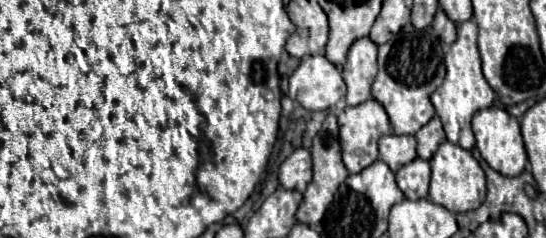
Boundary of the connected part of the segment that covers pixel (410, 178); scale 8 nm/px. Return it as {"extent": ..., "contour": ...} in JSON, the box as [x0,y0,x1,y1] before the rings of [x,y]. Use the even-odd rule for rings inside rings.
{"extent":[395,159,431,199],"contour":[[[415,159],[395,173],[396,183],[407,199],[423,199],[429,191],[431,168],[428,161]]]}

